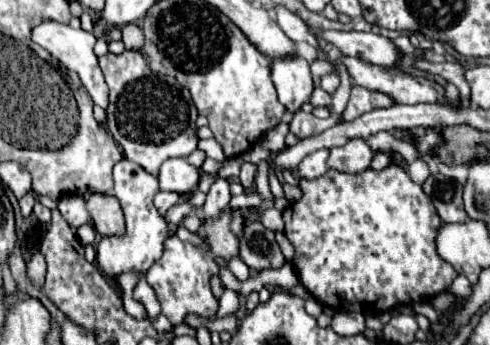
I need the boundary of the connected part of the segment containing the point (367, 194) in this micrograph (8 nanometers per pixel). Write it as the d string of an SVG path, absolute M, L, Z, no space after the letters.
M389 164L379 172L365 170L361 174L327 170L327 174L317 180L299 180L299 186L303 190L301 200L283 212L285 236L289 228L289 240L295 246L293 264L299 280L321 304L331 308L333 294L337 294L351 304L361 304L365 314L377 316L397 304L427 302L431 296L445 292L457 276L455 268L441 260L435 250L441 220L429 196L425 196L423 188L415 184L401 166Z

